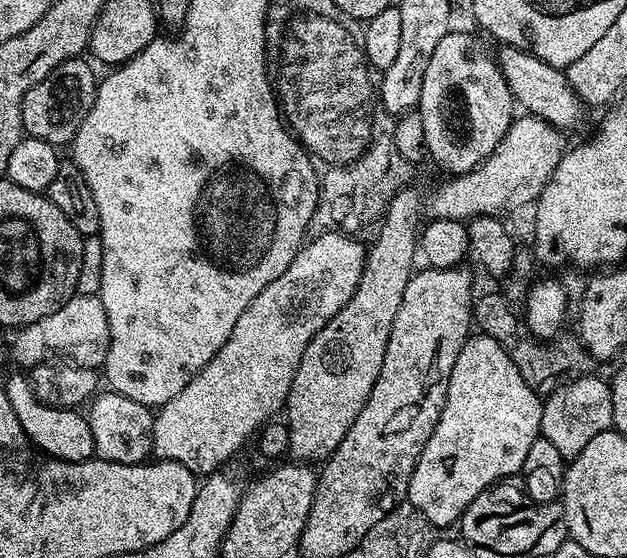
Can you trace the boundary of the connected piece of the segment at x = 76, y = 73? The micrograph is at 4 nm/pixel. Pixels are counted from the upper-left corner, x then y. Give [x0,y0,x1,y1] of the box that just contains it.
[22,59,98,146]

